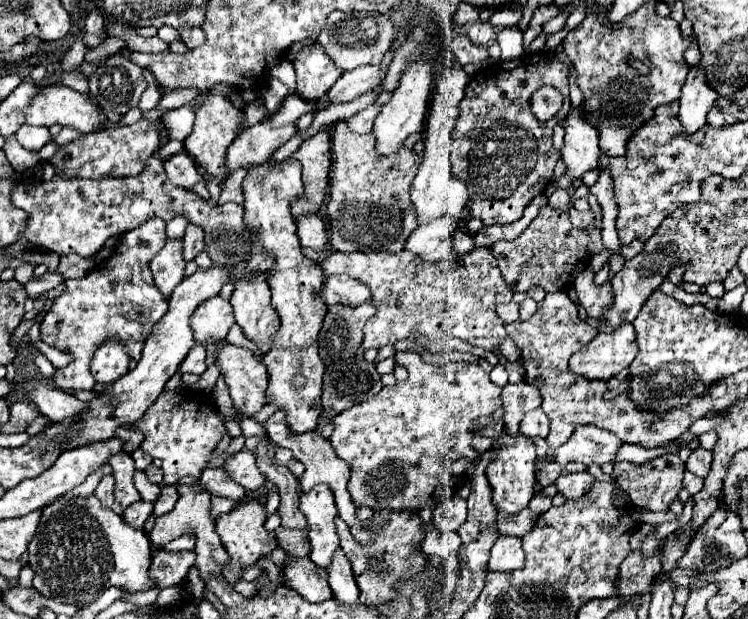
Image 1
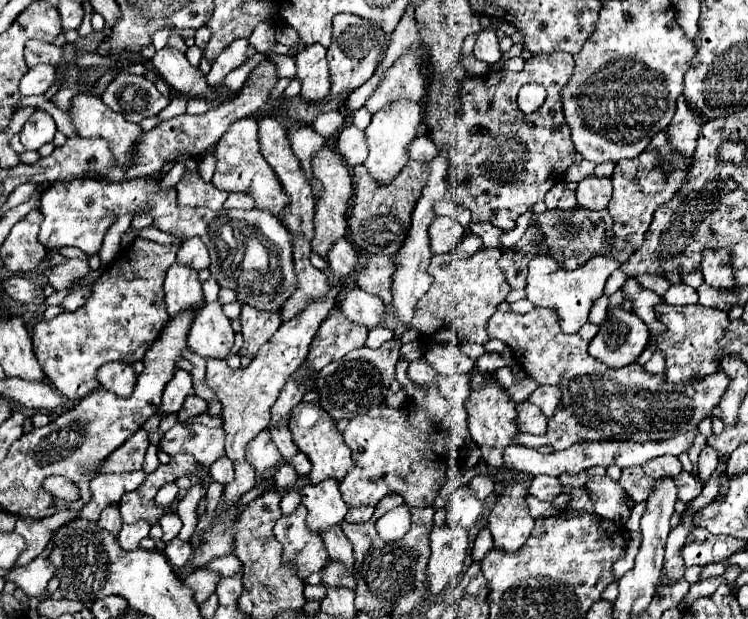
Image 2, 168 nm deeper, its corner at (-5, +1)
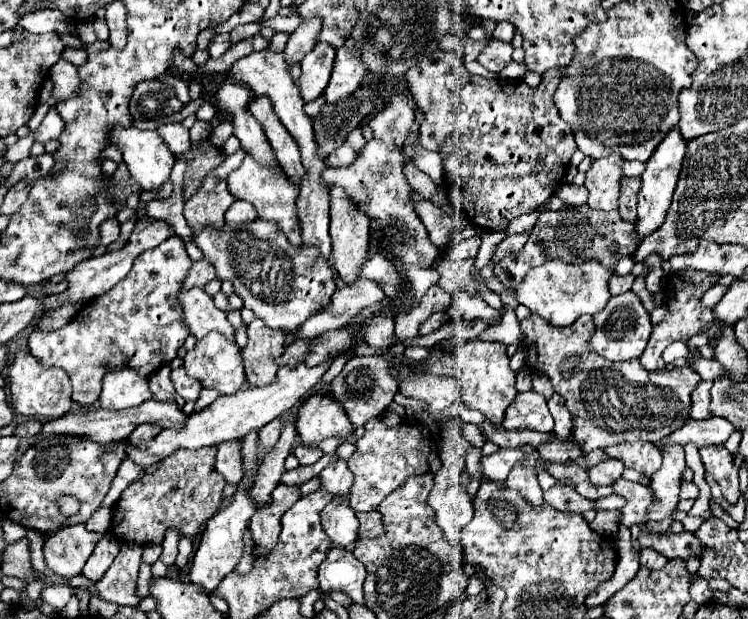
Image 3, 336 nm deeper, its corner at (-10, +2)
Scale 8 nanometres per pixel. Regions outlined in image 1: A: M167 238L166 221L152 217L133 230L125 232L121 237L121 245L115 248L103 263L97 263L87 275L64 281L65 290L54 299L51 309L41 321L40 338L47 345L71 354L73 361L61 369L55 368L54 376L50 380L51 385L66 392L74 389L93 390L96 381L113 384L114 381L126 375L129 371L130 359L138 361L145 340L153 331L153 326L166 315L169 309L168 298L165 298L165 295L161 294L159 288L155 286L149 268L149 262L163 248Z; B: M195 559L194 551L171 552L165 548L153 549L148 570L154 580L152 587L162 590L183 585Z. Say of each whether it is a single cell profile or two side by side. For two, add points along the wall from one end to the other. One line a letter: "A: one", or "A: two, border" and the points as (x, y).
A: two, border (130, 358), (125, 345), (117, 337), (107, 337), (97, 346), (89, 364), (96, 380)
B: one

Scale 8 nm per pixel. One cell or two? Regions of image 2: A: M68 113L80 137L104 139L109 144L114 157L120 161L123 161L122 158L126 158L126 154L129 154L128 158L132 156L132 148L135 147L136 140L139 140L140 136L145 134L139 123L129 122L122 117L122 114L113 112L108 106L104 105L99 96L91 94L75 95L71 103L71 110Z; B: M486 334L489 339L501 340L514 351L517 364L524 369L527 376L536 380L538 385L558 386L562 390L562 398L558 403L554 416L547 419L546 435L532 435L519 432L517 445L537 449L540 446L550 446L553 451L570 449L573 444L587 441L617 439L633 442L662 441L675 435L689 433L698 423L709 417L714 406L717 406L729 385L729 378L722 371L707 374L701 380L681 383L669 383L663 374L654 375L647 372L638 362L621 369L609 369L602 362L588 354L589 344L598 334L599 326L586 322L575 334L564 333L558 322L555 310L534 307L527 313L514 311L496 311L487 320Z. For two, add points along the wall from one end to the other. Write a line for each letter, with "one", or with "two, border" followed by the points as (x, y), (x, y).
A: one
B: one

